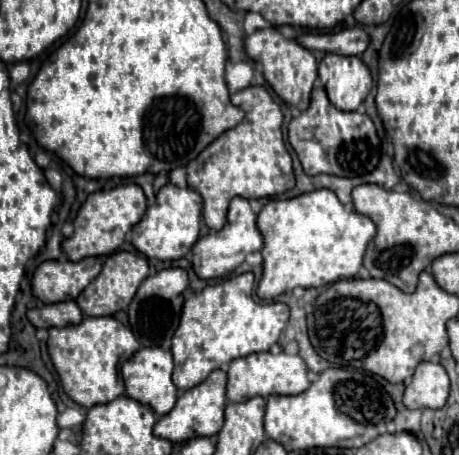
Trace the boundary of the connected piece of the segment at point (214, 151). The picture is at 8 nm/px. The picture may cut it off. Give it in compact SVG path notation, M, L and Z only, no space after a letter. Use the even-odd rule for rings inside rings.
M266 86L246 87L244 91L240 91L240 109L246 111L246 117L240 125L236 125L234 129L222 133L216 141L212 141L212 145L208 145L208 149L204 149L204 153L200 153L200 157L192 159L186 169L188 169L188 187L196 189L202 195L202 217L204 223L210 229L222 229L226 223L226 209L232 197L244 197L244 199L270 199L276 195L286 193L288 189L294 187L294 171L292 171L292 159L290 153L286 151L284 139L282 139L282 111L278 107L278 103L274 101L272 92Z

